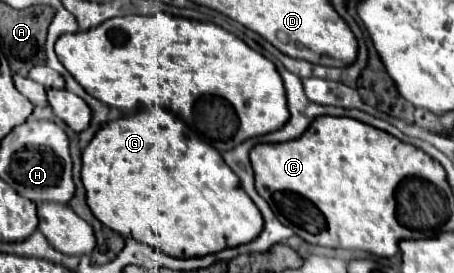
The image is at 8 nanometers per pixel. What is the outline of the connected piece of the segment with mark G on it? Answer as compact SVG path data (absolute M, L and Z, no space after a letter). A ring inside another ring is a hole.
M146 107L144 111L138 111L134 115L124 115L116 121L108 121L104 123L98 133L94 135L94 139L88 143L88 147L82 151L82 183L86 187L86 195L88 195L88 207L92 209L92 213L96 215L98 221L102 221L106 227L110 227L112 231L120 233L120 235L130 235L136 241L148 243L156 249L160 249L166 255L172 257L198 257L198 255L210 255L216 251L222 251L226 247L236 247L240 243L248 243L252 239L256 239L262 231L262 217L258 207L252 203L252 199L244 193L244 189L240 189L240 181L238 177L232 173L232 169L228 169L228 165L224 163L224 159L220 157L220 153L210 147L208 143L204 143L202 139L196 137L196 133L192 133L192 129L188 129L188 125L184 125L184 121L180 121L174 113L162 109L162 107Z

